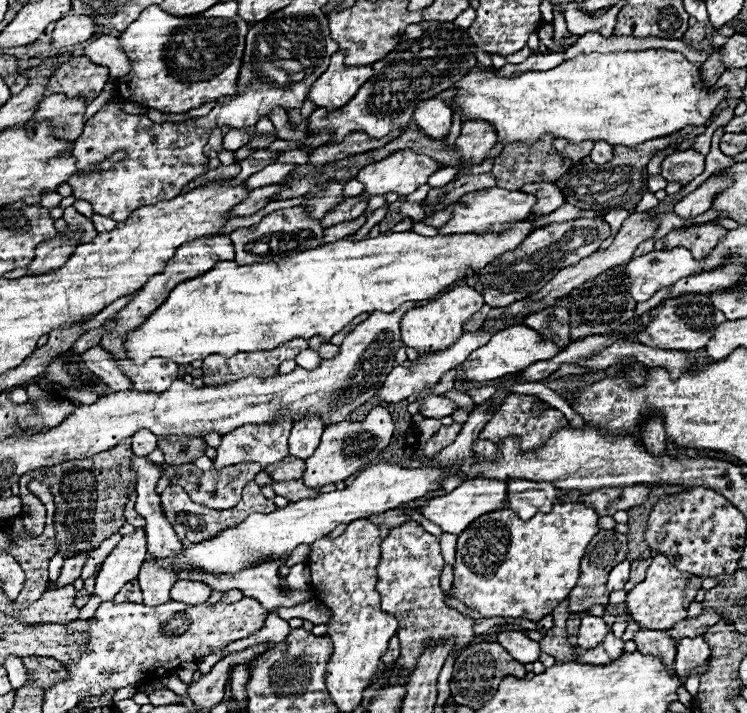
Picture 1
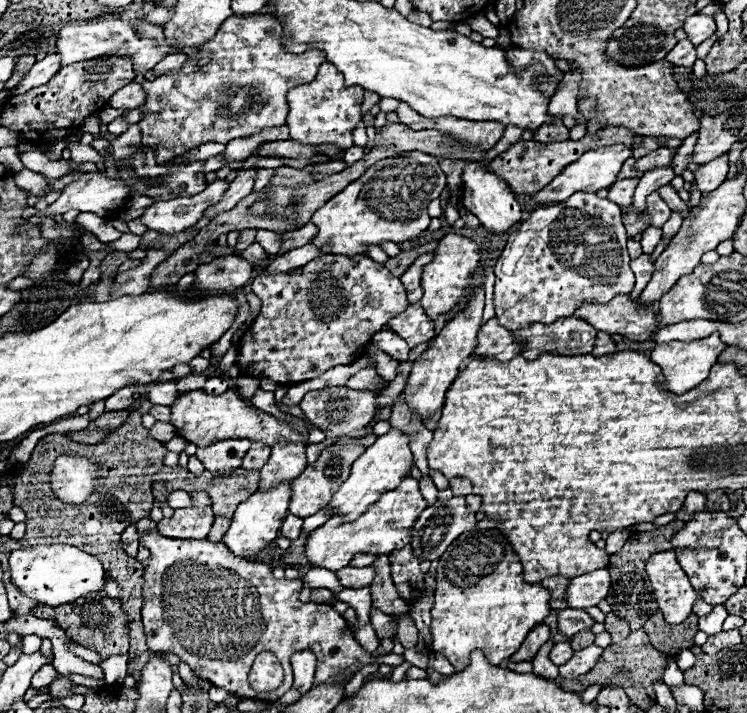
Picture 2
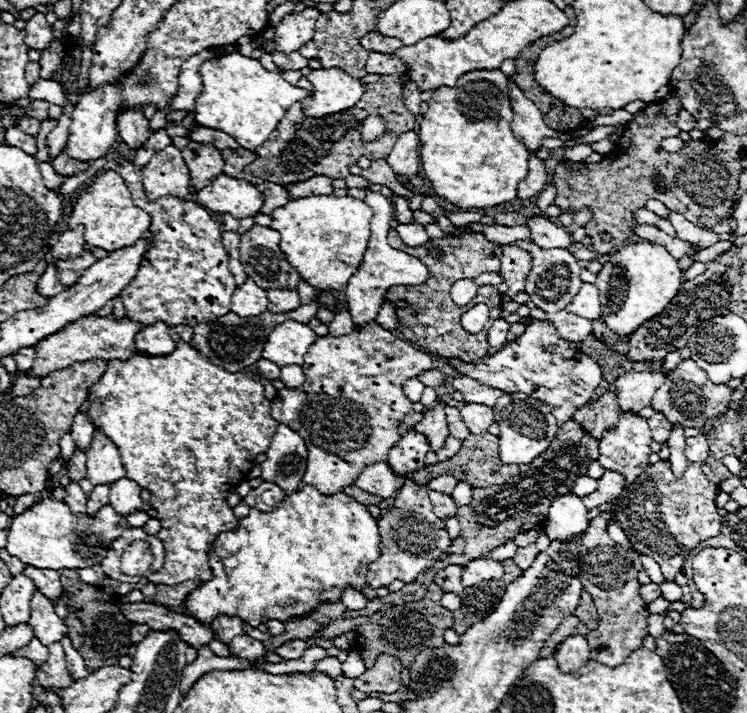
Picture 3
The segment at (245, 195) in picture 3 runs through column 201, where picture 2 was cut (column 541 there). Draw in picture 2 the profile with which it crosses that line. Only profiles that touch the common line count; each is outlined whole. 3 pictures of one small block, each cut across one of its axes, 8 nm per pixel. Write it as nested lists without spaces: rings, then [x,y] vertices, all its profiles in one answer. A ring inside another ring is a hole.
[[[614,144],[614,146],[602,146],[598,150],[590,150],[586,154],[582,154],[576,162],[568,164],[546,188],[542,188],[540,192],[536,192],[532,198],[536,200],[536,204],[552,204],[552,202],[562,202],[568,200],[574,192],[598,192],[604,188],[610,188],[618,176],[618,172],[622,170],[624,162],[632,156],[632,148],[624,146],[624,144]]]

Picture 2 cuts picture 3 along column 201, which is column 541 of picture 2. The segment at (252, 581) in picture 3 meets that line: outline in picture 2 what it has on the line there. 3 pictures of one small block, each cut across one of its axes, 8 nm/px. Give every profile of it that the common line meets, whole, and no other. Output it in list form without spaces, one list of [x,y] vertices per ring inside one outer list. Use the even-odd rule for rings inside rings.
[[[496,528],[464,532],[438,562],[430,652],[448,658],[456,670],[466,666],[472,650],[482,650],[490,664],[500,666],[520,648],[526,632],[550,612],[550,592],[540,584],[524,582],[518,554]]]

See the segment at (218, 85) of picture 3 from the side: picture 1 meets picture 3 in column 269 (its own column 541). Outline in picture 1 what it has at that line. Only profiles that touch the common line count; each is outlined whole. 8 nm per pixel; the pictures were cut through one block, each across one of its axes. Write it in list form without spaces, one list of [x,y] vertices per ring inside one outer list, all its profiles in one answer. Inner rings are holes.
[[[642,50],[642,52],[614,52],[614,54],[598,54],[598,52],[580,54],[580,56],[576,56],[572,60],[562,62],[556,68],[550,68],[550,70],[530,70],[530,72],[522,72],[522,74],[516,74],[516,76],[500,76],[496,68],[484,68],[482,70],[476,64],[458,82],[454,82],[456,94],[450,100],[450,108],[458,108],[462,112],[462,122],[484,120],[484,122],[492,124],[494,130],[496,130],[496,134],[498,134],[498,142],[502,142],[502,148],[506,148],[508,144],[534,144],[534,142],[538,142],[546,134],[552,134],[554,138],[566,138],[570,144],[580,144],[584,140],[592,140],[592,142],[606,140],[612,146],[620,144],[620,146],[632,148],[632,146],[638,146],[638,144],[642,144],[646,140],[654,140],[654,138],[662,138],[662,136],[674,134],[674,132],[678,132],[678,130],[682,130],[686,126],[706,126],[706,122],[712,118],[714,108],[726,98],[726,90],[716,90],[714,94],[710,94],[706,88],[702,88],[700,66],[702,64],[692,64],[680,52],[672,52],[672,50]]]

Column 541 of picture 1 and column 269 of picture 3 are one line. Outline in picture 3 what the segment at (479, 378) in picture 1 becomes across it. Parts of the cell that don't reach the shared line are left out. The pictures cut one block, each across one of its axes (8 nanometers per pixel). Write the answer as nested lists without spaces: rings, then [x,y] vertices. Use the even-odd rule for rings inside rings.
[[[286,320],[270,332],[262,348],[262,358],[278,364],[280,368],[290,364],[304,366],[304,354],[314,344],[314,340],[316,334],[312,328],[294,320]]]

